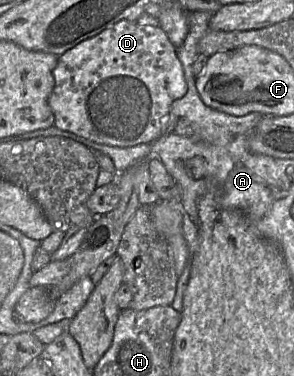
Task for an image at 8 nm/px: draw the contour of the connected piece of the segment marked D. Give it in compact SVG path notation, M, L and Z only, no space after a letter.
M128 20L116 23L59 56L53 76L55 86L48 104L55 116L54 126L94 143L113 147L125 148L155 142L165 133L165 122L172 103L187 93L176 47L157 23L141 24Z

